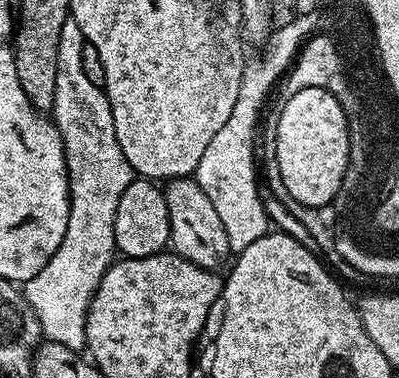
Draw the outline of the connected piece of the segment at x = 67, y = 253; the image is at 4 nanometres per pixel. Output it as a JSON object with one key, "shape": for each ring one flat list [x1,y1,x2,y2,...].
{"shape":[[72,20,63,24,59,56,57,57,57,75,55,76,55,100,52,117,57,123,61,139,65,141,65,163,69,169,69,216,67,232,63,236,63,244,55,248,55,256,47,260,43,272,23,284,23,293,30,310,35,312,35,320,39,320,42,335,55,344,63,344,63,348,81,352,86,349,85,329,87,328,87,312,106,270,115,261,115,212,119,198,133,182,135,175,131,164,123,156,123,148,119,148,119,140,115,140,115,120,111,116,111,104,102,88,96,87,87,80,83,72,83,48,86,44,79,24]]}

